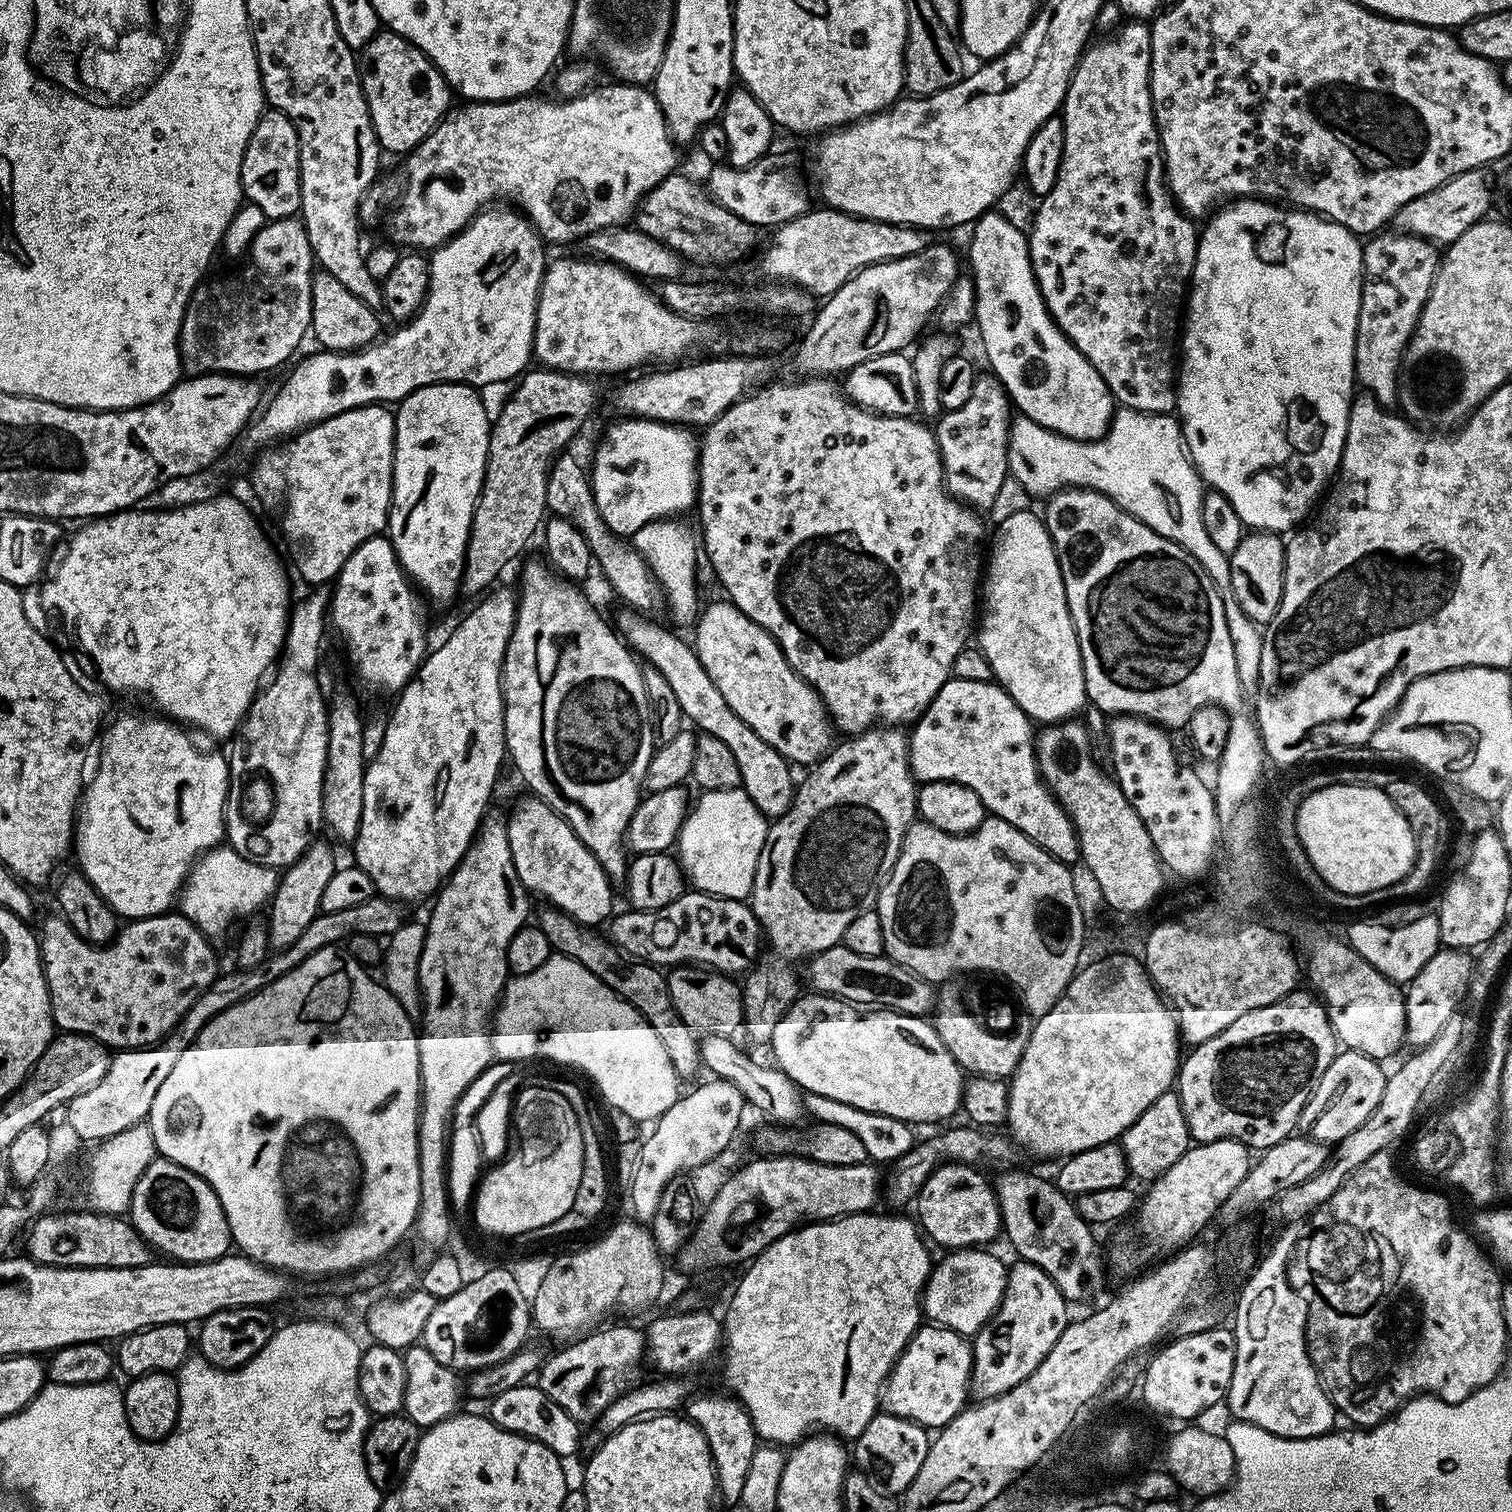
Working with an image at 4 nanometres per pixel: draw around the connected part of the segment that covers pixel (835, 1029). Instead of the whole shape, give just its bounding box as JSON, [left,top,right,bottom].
[770,994,966,1126]

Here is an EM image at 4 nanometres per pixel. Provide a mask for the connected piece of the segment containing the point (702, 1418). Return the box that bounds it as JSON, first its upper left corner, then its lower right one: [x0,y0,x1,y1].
[687,1392,758,1502]

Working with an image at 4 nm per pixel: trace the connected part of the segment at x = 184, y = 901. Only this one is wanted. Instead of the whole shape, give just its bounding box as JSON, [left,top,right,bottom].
[178,846,278,938]

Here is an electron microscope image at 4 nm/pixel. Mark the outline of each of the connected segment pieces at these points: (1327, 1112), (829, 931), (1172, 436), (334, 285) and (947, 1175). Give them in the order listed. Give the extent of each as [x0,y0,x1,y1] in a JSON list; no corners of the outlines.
[[1299,1051,1386,1146],[750,726,918,960],[1008,406,1264,690],[310,270,380,351],[914,1162,1001,1250]]

